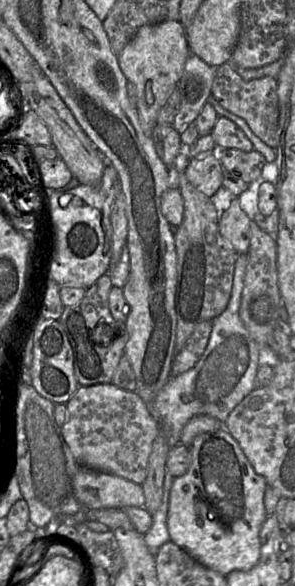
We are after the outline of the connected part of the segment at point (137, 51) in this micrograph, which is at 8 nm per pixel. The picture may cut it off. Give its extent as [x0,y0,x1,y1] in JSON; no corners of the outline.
[118,21,189,137]

